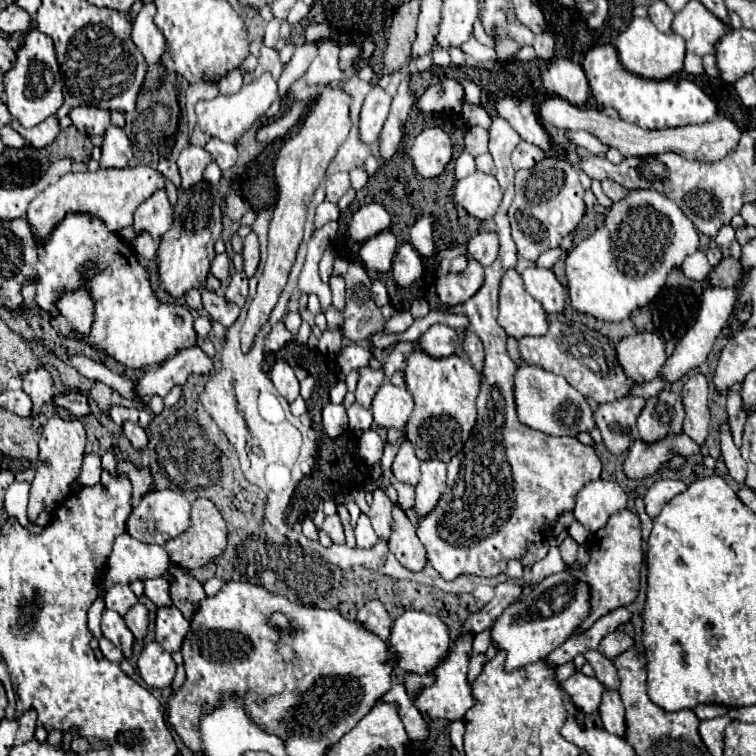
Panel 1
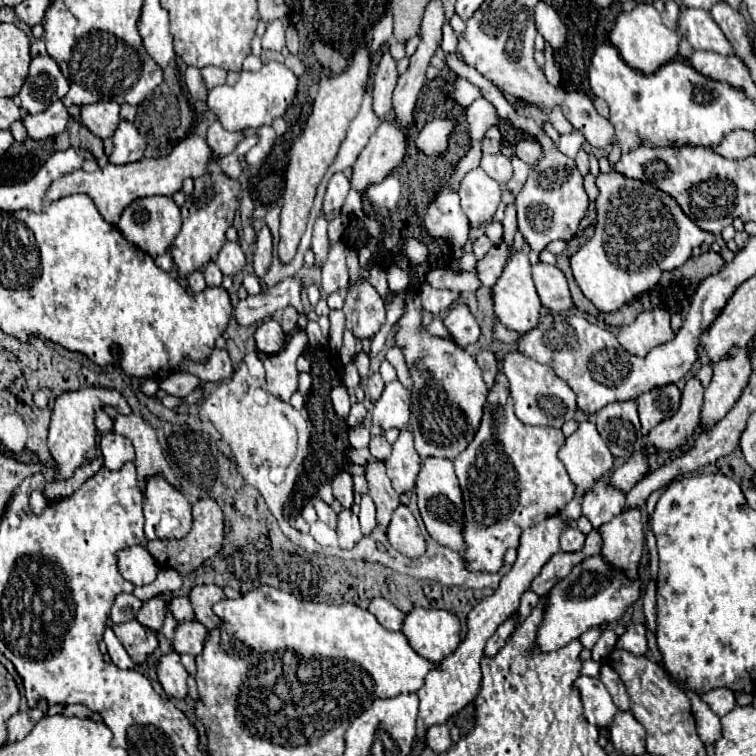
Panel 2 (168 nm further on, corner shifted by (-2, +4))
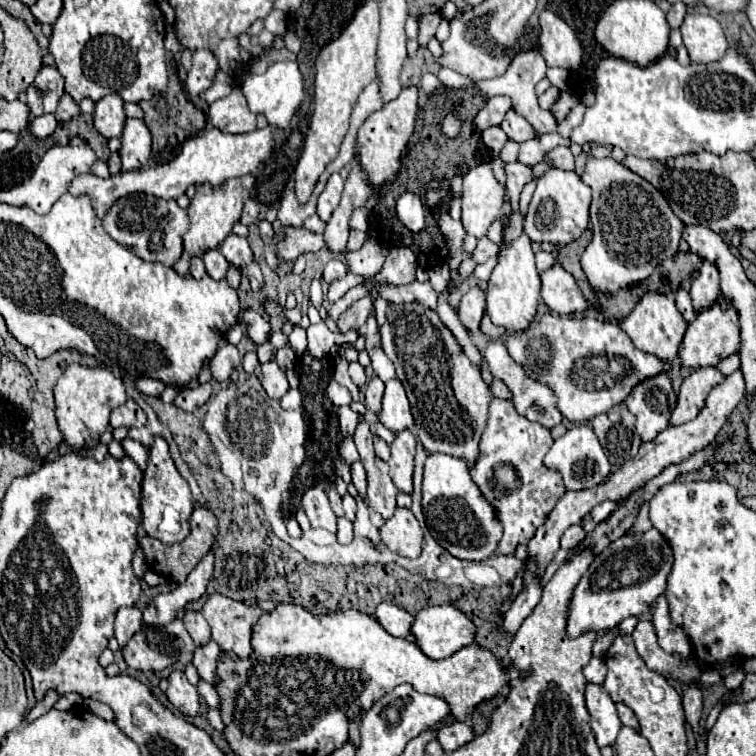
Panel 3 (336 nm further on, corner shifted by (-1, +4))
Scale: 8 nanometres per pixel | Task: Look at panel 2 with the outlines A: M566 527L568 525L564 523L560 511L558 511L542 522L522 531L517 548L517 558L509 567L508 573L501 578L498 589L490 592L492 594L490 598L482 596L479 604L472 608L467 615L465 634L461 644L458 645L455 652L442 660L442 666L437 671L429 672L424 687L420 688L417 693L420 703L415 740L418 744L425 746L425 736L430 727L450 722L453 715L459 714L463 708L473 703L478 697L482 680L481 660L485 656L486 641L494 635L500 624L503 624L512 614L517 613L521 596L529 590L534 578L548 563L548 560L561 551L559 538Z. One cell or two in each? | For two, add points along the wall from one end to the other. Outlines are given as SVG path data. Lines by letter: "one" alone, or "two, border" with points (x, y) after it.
A: one

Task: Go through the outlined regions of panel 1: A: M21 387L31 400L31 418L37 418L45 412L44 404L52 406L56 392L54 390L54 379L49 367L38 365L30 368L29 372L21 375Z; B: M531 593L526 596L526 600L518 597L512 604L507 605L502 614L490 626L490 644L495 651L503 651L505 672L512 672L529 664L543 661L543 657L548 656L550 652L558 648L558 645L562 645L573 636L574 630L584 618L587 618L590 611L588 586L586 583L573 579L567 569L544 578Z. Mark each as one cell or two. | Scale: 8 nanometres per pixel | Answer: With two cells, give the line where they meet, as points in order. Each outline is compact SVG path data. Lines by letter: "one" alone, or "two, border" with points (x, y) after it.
A: one
B: one

